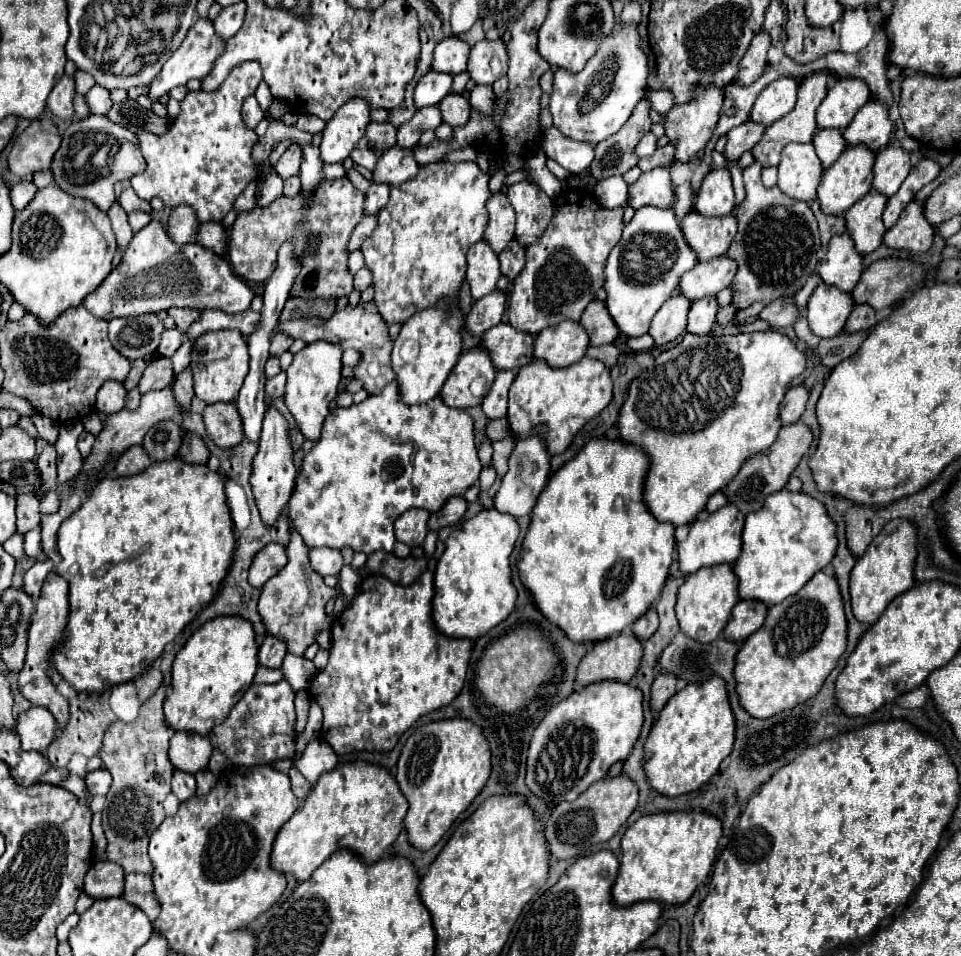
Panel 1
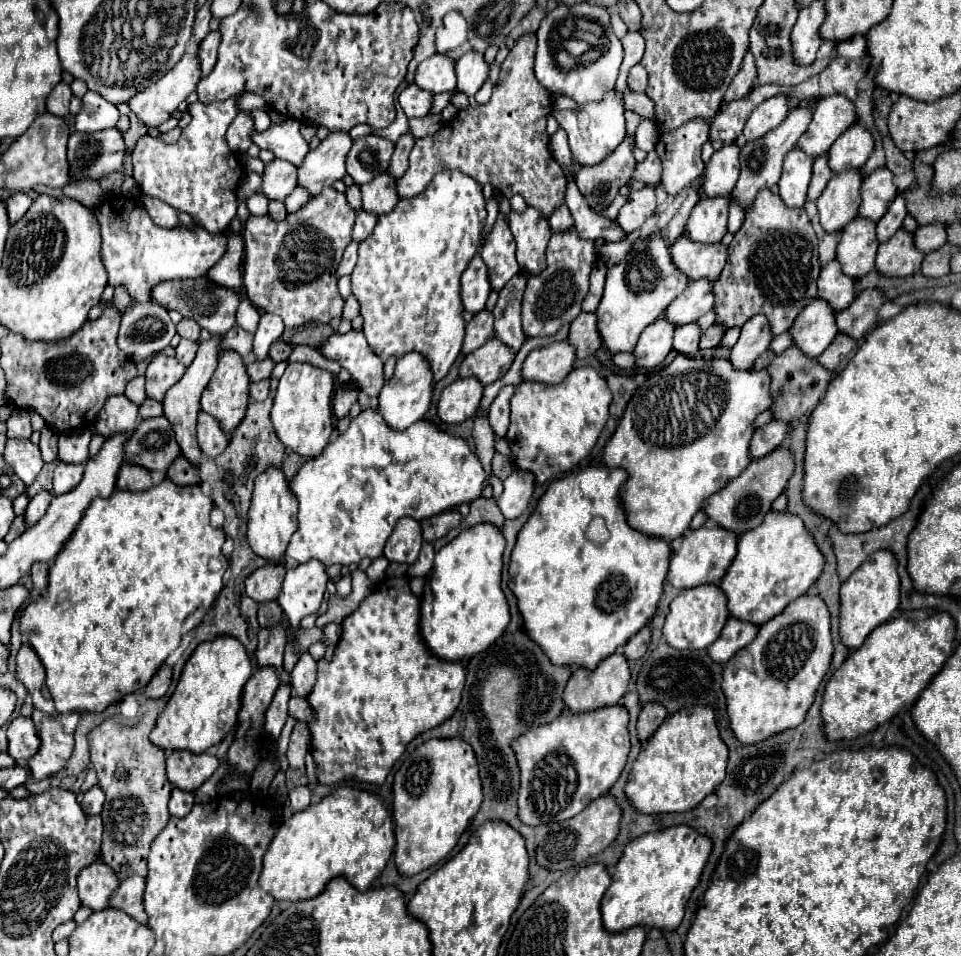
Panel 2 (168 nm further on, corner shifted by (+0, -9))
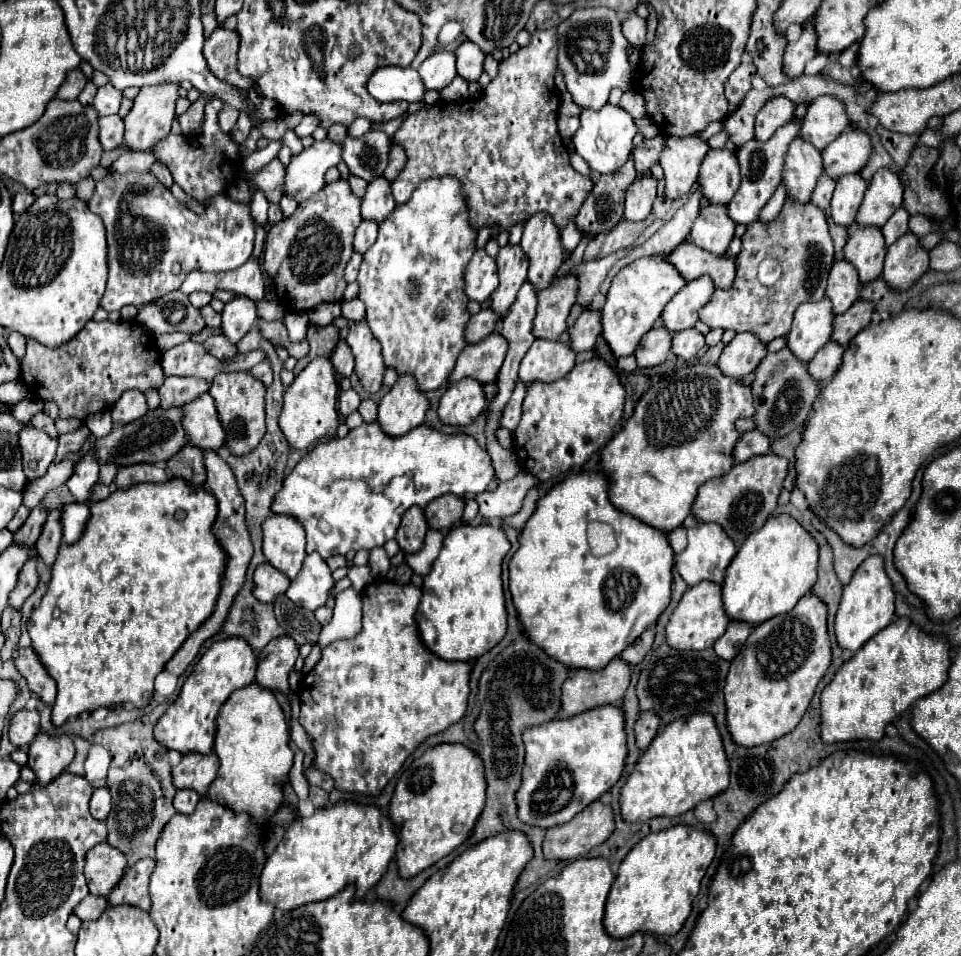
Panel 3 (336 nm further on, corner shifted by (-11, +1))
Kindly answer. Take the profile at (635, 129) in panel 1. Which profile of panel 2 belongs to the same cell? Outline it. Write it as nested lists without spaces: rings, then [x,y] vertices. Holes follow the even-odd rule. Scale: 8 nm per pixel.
[[[625,138],[609,156],[609,160],[593,168],[579,168],[575,172],[579,192],[585,196],[589,208],[597,214],[611,206],[615,196],[619,194],[619,188],[631,180],[635,168],[633,144],[633,138]]]

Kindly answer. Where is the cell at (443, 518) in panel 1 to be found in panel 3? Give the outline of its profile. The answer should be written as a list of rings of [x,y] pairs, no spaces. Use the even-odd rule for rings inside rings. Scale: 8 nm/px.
[[[444,494],[442,498],[436,498],[424,508],[428,526],[432,530],[450,530],[462,520],[464,514],[464,500],[454,494]]]

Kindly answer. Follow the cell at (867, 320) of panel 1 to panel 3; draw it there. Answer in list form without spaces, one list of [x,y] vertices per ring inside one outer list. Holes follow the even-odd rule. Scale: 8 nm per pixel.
[[[830,340],[808,364],[808,370],[810,374],[820,380],[820,384],[828,384],[832,380],[832,376],[836,374],[836,370],[840,368],[840,362],[842,362],[842,356],[844,356],[844,350],[840,344],[836,344],[834,340]]]

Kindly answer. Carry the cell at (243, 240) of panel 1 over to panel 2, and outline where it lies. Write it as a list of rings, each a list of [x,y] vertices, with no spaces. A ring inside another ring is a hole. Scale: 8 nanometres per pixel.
[[[331,186],[329,188],[323,188],[321,194],[313,196],[301,210],[289,214],[285,220],[281,222],[275,222],[271,220],[269,216],[249,216],[247,222],[245,222],[245,234],[243,234],[243,240],[245,240],[245,264],[243,264],[243,282],[245,282],[245,294],[249,296],[249,300],[257,306],[257,308],[263,308],[265,312],[269,314],[277,314],[281,316],[281,320],[285,322],[287,328],[295,328],[299,324],[305,324],[305,322],[331,322],[333,318],[341,318],[341,308],[343,308],[343,298],[339,296],[339,290],[337,290],[337,276],[335,276],[335,268],[337,264],[341,262],[341,256],[343,256],[343,248],[351,242],[349,236],[351,236],[351,230],[353,230],[353,220],[355,220],[355,210],[347,204],[345,200],[345,194],[343,192],[335,192]]]

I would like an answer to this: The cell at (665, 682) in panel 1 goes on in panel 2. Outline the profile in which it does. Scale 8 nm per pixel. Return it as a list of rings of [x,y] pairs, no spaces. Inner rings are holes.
[[[645,704],[639,720],[637,720],[637,738],[641,742],[641,746],[653,736],[653,732],[661,726],[661,722],[667,718],[665,708],[661,708],[661,704]]]

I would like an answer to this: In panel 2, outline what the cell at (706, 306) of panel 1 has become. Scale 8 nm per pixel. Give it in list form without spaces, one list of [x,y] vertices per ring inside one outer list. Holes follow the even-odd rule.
[[[695,322],[675,328],[673,350],[683,356],[695,356],[699,352],[699,334],[701,334],[701,330]]]

